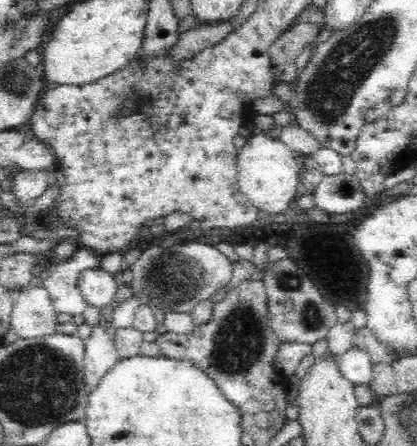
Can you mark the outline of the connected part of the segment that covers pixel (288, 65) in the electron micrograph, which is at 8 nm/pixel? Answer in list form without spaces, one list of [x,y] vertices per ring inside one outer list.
[[[285,32],[271,47],[272,74],[274,80],[292,82],[297,80],[295,58],[305,46],[312,45],[320,32]]]

